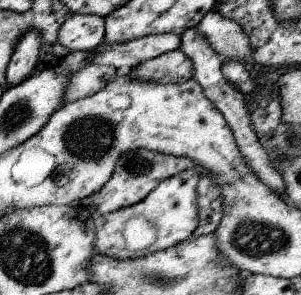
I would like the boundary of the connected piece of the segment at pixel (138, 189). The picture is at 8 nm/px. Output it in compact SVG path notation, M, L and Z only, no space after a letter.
M134 148L117 156L114 169L111 171L109 178L98 191L89 195L89 199L95 206L96 214L103 216L142 201L162 180L190 168L196 169L196 163L185 156L175 156L168 153L148 151L144 148Z

